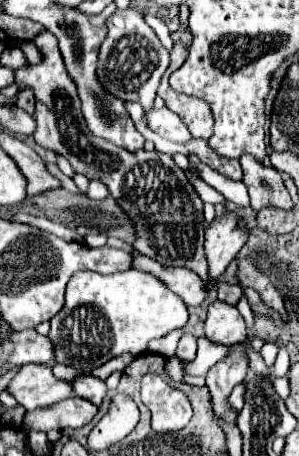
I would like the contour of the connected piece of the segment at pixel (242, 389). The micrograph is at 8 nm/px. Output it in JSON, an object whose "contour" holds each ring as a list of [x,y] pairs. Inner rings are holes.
{"contour":[[[244,382],[238,384],[232,390],[228,400],[231,407],[239,412],[244,405],[244,394],[246,393],[246,385]]]}

